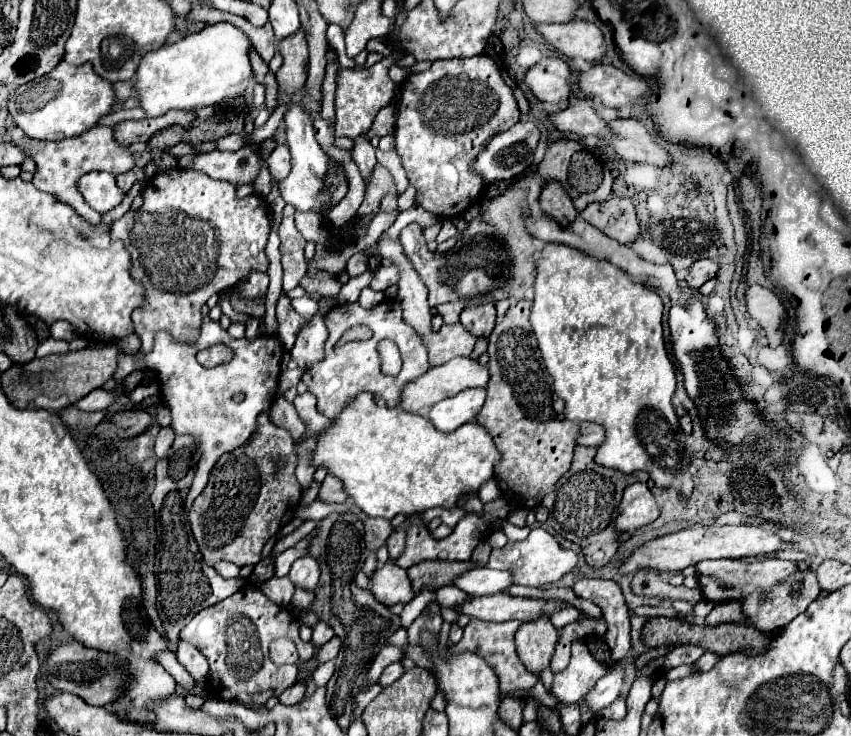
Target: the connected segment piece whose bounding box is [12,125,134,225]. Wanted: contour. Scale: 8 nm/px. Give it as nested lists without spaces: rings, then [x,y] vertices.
[[[96,125],[94,129],[82,133],[80,137],[62,139],[62,141],[40,141],[40,139],[22,135],[18,139],[12,139],[12,143],[20,145],[20,149],[36,161],[36,173],[32,179],[36,189],[56,195],[60,201],[72,205],[74,211],[80,217],[84,217],[88,223],[98,225],[100,213],[90,209],[90,205],[86,205],[86,201],[82,201],[82,195],[78,193],[78,181],[82,175],[86,175],[90,171],[110,171],[110,173],[118,175],[118,173],[126,173],[134,167],[134,155],[130,153],[130,149],[126,145],[118,145],[118,141],[114,141],[114,127],[116,125]]]

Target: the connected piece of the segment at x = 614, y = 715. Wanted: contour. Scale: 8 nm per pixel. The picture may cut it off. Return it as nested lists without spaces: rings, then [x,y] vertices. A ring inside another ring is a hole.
[[[616,699],[610,707],[602,709],[597,715],[608,719],[620,719],[620,717],[626,715],[626,701],[624,699]]]

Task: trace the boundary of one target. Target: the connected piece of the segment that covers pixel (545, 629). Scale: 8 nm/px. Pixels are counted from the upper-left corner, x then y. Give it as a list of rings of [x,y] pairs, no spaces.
[[[540,617],[538,621],[532,623],[522,623],[518,633],[516,633],[516,651],[526,669],[530,673],[540,673],[550,667],[550,659],[556,651],[558,643],[558,631],[554,625],[546,619]]]

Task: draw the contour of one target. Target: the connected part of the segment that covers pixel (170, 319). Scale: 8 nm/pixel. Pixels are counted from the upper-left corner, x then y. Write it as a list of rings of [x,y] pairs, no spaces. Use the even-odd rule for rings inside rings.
[[[194,169],[156,173],[146,185],[142,197],[144,205],[138,211],[128,211],[122,219],[114,221],[110,225],[110,235],[124,241],[124,247],[132,255],[132,275],[146,287],[148,301],[132,313],[132,321],[136,335],[142,341],[140,351],[150,353],[158,331],[170,333],[176,341],[188,339],[188,331],[196,331],[202,325],[202,307],[212,295],[234,287],[252,269],[268,269],[264,245],[270,229],[270,213],[266,209],[266,201],[258,195],[236,199],[236,187],[232,183],[212,179]]]

